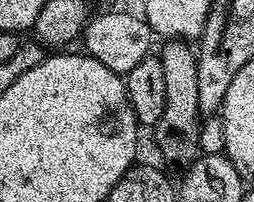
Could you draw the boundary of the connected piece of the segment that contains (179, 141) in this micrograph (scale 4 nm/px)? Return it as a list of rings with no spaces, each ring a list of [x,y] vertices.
[[[170,39],[157,54],[164,67],[164,115],[152,126],[154,141],[166,161],[181,167],[190,166],[195,157],[199,156],[198,136],[203,118],[198,112],[198,96],[200,91],[196,84],[196,67],[198,54],[193,48],[189,49],[187,42],[182,39]]]

